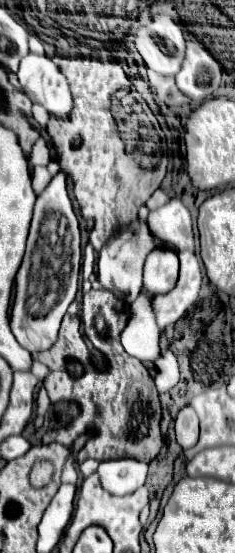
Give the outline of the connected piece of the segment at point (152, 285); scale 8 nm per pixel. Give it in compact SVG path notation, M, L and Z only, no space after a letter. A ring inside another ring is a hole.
M169 247L153 249L143 267L143 289L149 295L159 295L171 291L179 277L179 259L177 253Z

